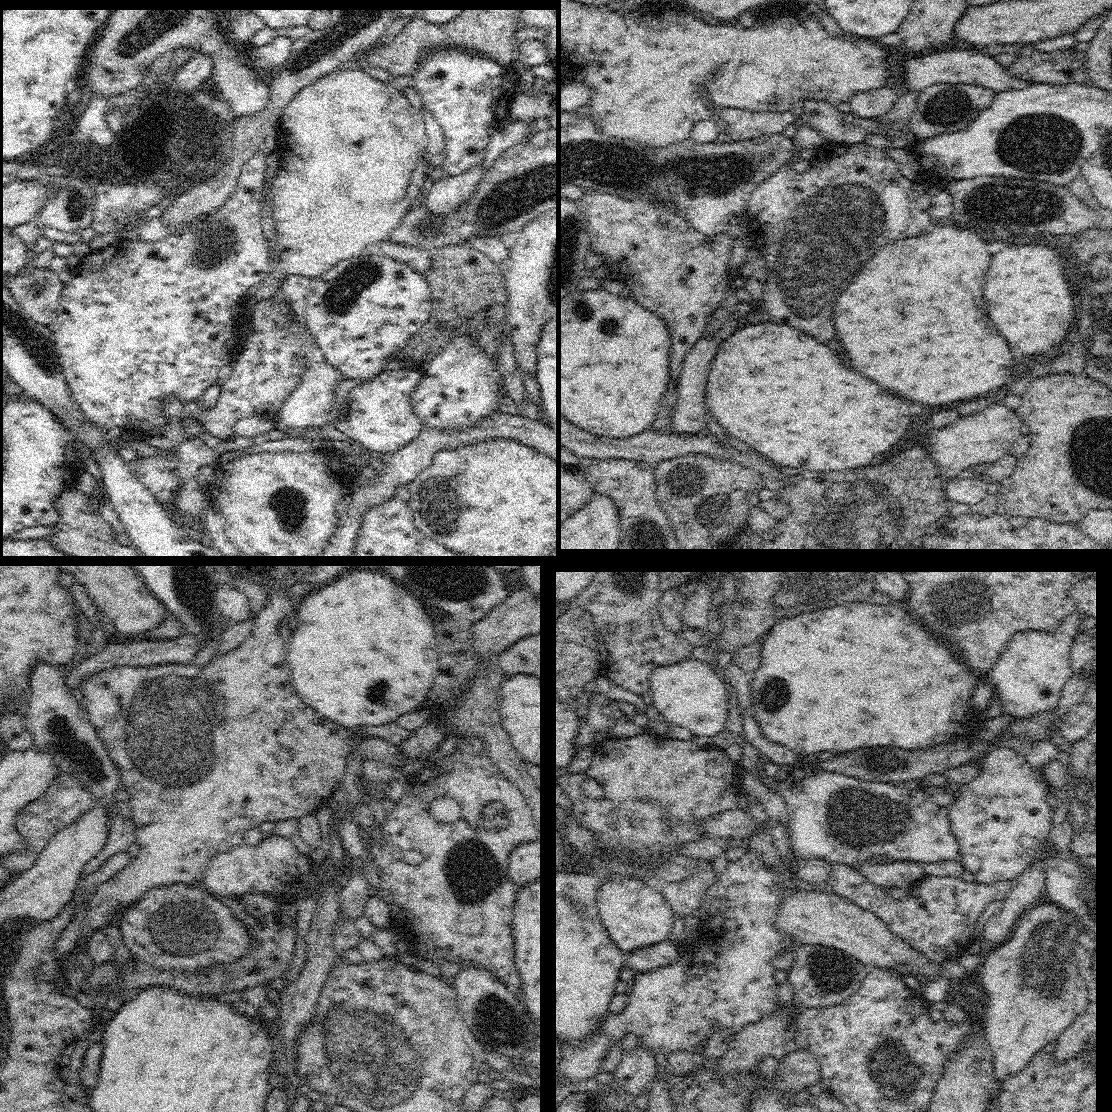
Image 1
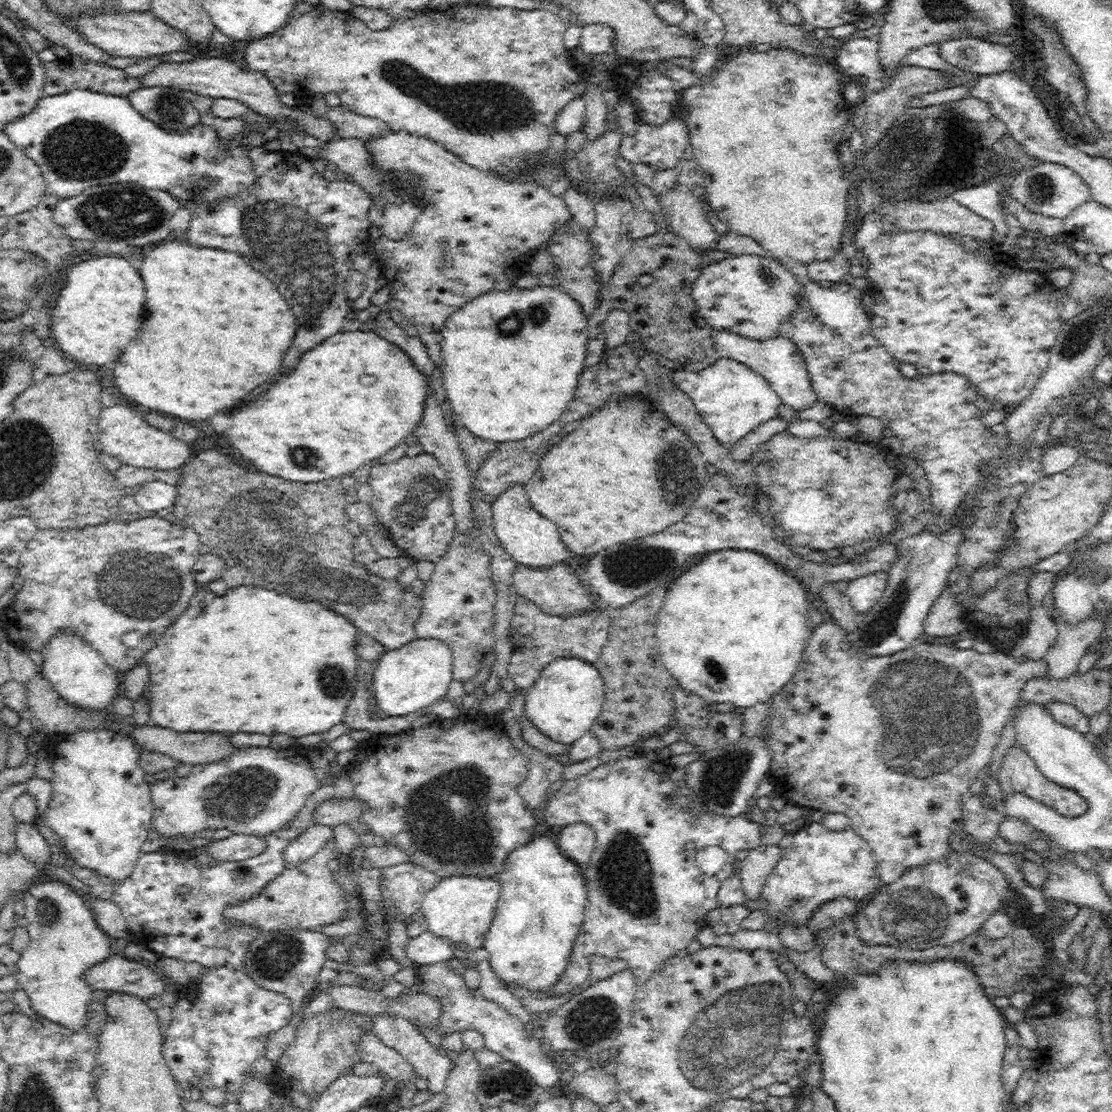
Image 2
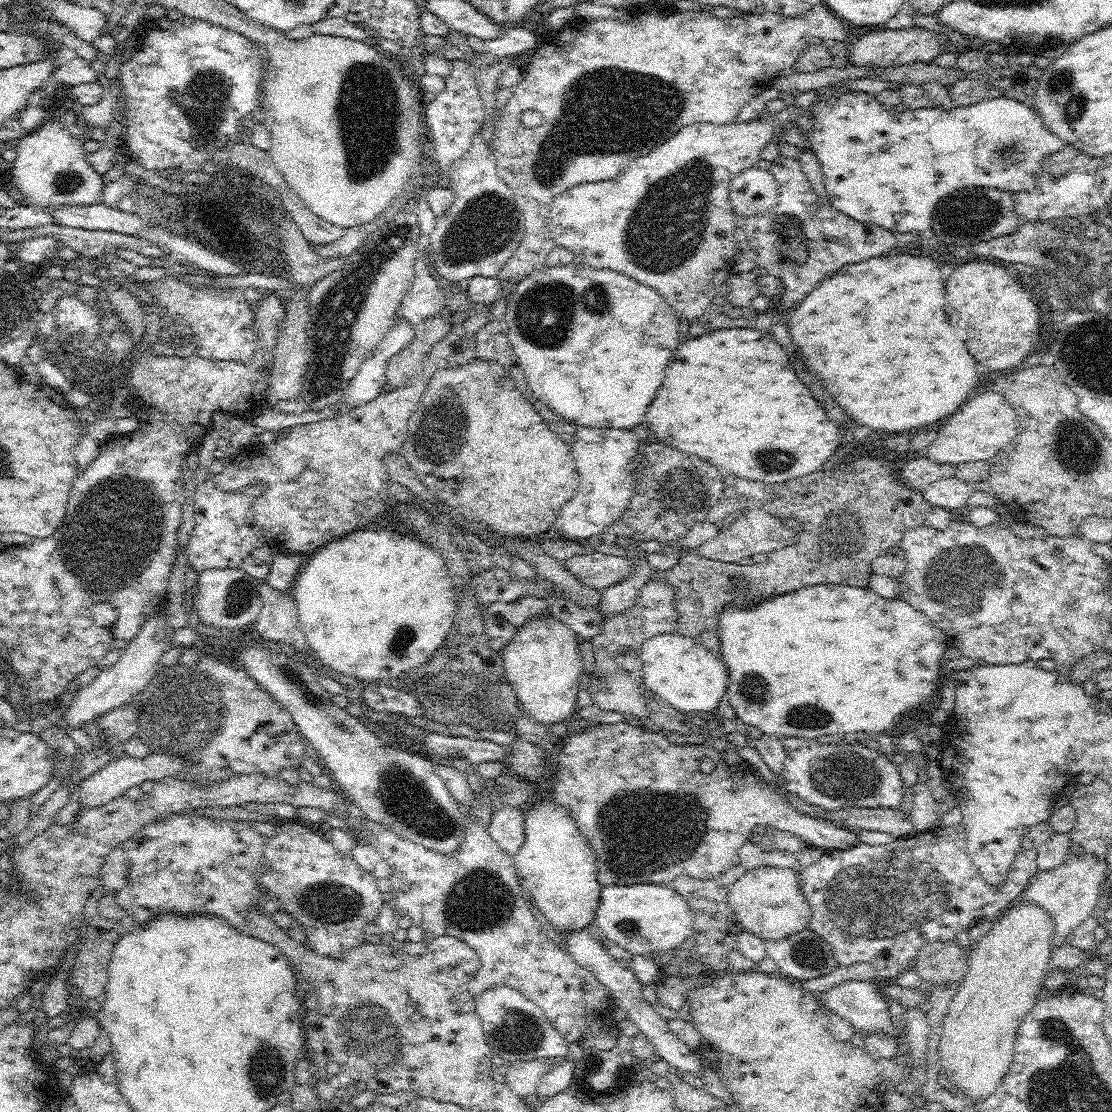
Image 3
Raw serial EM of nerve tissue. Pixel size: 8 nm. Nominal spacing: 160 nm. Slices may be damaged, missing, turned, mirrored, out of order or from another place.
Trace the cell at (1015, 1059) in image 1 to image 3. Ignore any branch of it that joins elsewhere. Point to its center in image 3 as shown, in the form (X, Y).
(1071, 893)

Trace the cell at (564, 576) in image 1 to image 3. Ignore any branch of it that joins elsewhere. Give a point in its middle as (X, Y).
(606, 458)

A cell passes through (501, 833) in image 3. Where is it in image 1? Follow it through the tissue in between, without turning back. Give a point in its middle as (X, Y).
(528, 860)

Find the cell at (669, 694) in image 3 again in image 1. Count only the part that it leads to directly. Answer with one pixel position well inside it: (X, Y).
(687, 693)

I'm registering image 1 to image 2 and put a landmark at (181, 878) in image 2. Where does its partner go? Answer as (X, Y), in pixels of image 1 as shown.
(914, 894)

